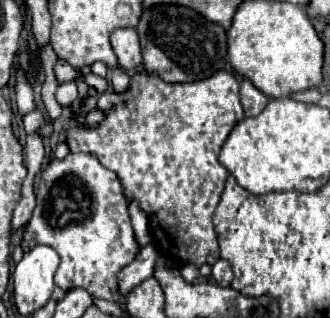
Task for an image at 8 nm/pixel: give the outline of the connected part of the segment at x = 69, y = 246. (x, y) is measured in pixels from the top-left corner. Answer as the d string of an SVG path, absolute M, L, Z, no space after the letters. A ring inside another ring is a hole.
M69 152L63 160L51 160L41 172L37 190L37 206L23 234L23 250L35 244L47 244L61 256L55 274L55 284L65 292L71 288L85 288L91 296L121 302L119 272L139 252L131 218L127 212L127 196L119 176L103 168L89 152Z

